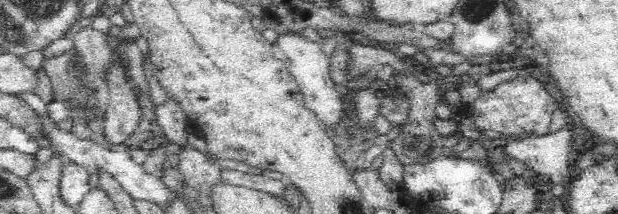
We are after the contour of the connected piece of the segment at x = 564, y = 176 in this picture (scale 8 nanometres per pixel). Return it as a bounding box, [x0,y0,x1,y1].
[500,123,573,186]

